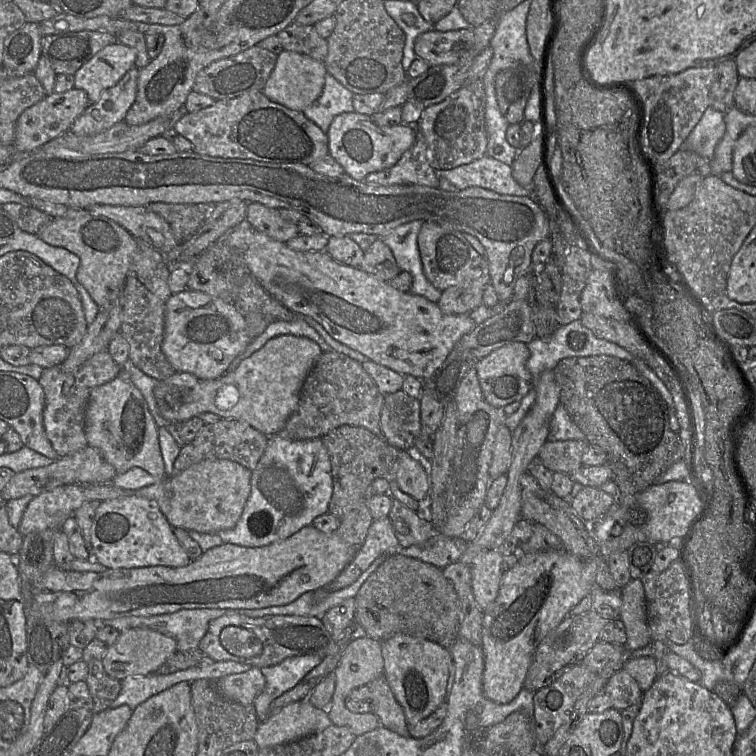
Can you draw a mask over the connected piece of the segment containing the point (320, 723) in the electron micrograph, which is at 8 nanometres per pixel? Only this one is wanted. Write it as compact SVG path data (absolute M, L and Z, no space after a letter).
M307 699L290 703L259 722L254 737L258 747L266 748L299 740L331 726L327 709L313 706Z

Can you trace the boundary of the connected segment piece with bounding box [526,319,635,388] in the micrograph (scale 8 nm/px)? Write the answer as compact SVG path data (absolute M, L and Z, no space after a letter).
M575 320L567 325L560 326L556 332L549 338L536 337L527 344L530 357L527 361L527 369L533 377L533 387L535 388L535 381L545 370L553 370L561 360L569 357L583 357L596 355L609 355L622 360L633 360L633 356L626 349L619 345L609 342L607 340L596 337L591 330L585 327L581 320Z

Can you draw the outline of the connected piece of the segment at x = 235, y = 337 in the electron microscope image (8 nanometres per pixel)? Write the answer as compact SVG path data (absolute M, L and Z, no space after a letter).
M186 289L172 294L166 303L162 351L176 372L188 372L204 380L216 379L228 371L231 362L245 351L251 341L244 315L231 301Z

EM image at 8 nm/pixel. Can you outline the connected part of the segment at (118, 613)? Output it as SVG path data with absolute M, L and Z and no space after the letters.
M312 525L304 526L290 537L276 541L262 547L242 547L232 544L222 544L204 552L198 559L191 561L187 566L172 568L168 566L150 566L140 568L120 568L108 569L97 572L77 572L65 570L59 567L53 567L46 572L40 580L34 582L32 586L32 601L37 609L46 618L51 618L58 622L69 623L73 620L108 620L129 616L155 616L162 614L171 614L183 609L258 609L270 606L279 606L289 604L306 592L314 592L318 589L328 586L351 562L357 552L357 548L350 546L342 540L337 533L324 533L314 528Z

